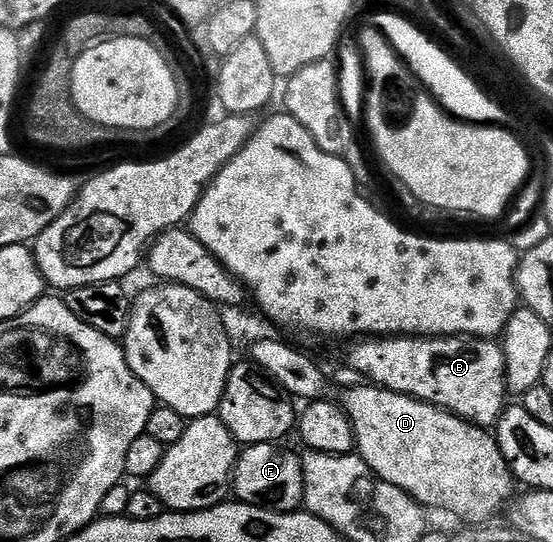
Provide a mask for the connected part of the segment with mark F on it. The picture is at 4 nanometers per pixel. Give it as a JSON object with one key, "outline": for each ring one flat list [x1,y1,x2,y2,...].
{"outline":[[262,442,247,446,240,453,235,466,233,494,240,502,266,504,268,507,284,512,295,512,307,500,307,473,304,459,295,455,289,447,279,442]]}

